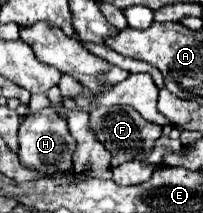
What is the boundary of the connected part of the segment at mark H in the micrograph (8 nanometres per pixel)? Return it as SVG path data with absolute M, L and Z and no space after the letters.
M52 106L44 108L36 114L28 114L24 118L24 122L20 124L20 150L18 150L18 156L20 156L20 162L28 168L36 168L40 172L70 170L74 150L76 150L76 140L68 132L68 124L62 116L58 116L54 112Z

